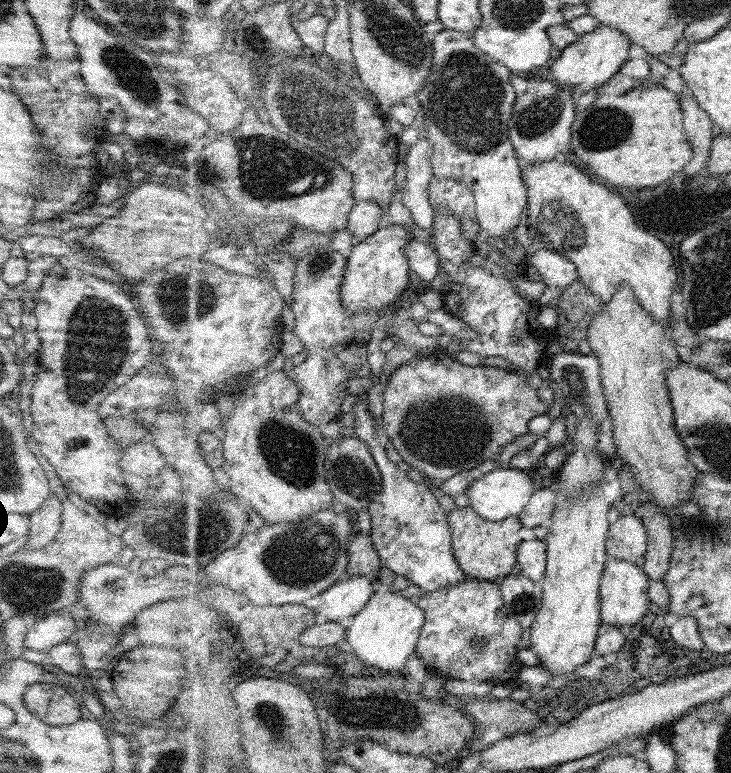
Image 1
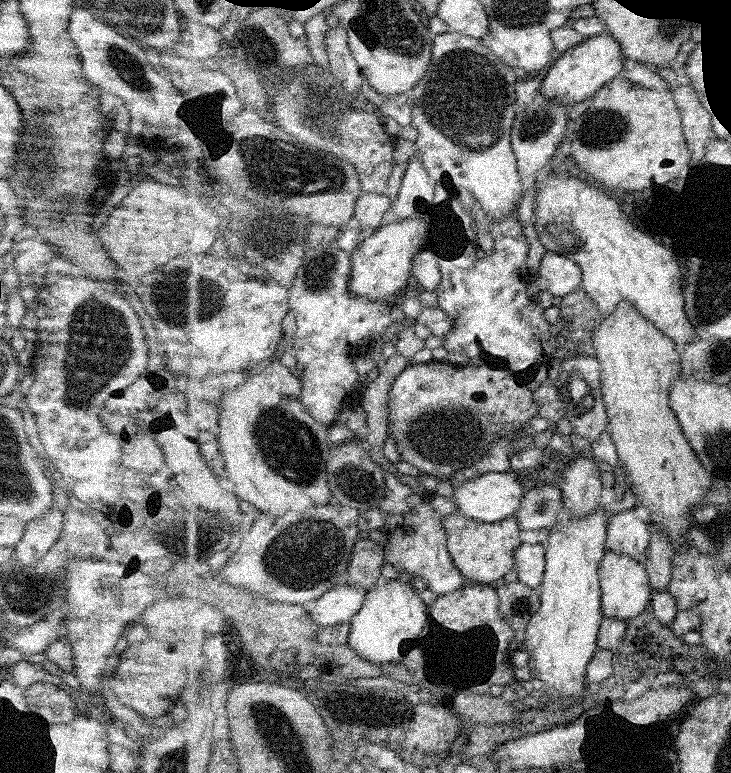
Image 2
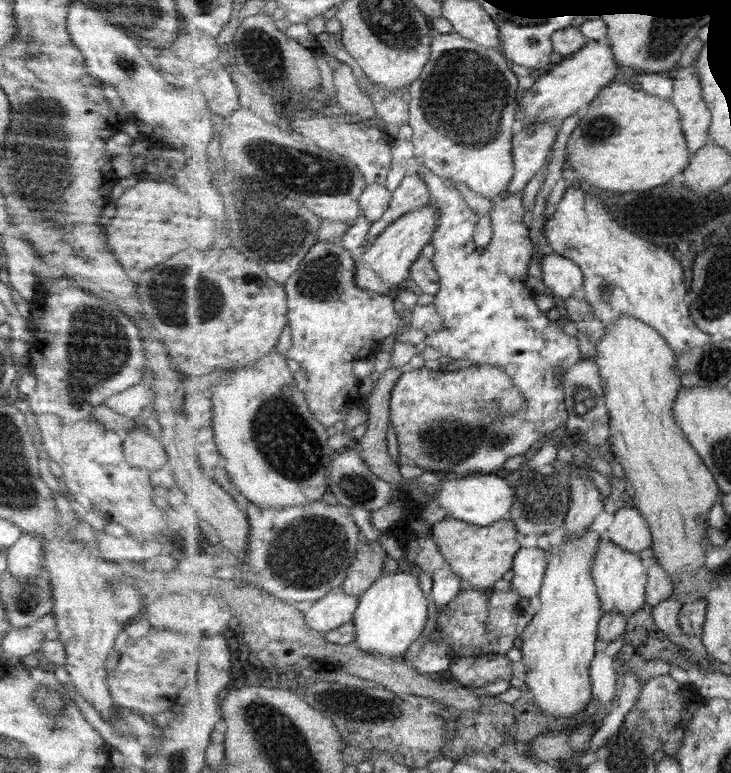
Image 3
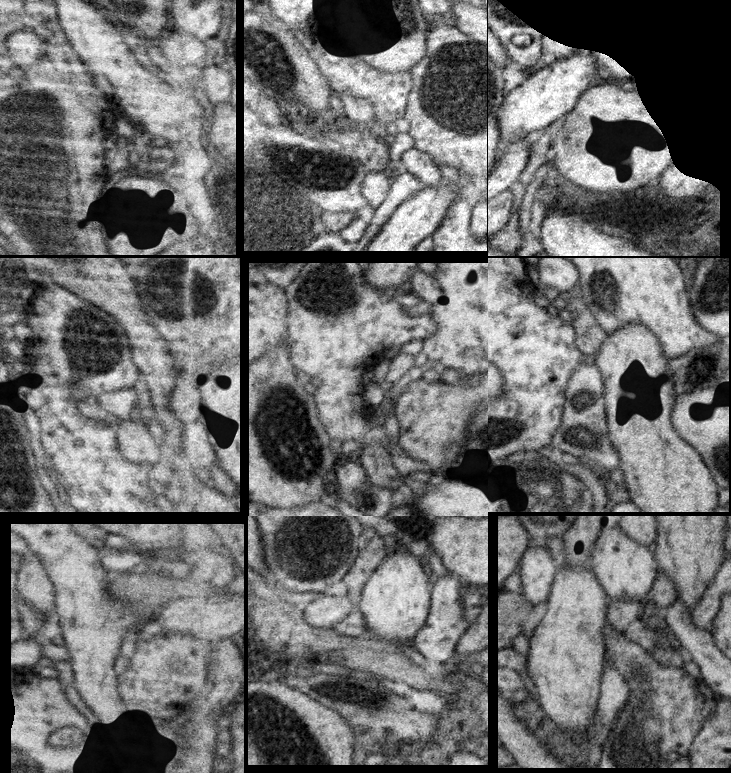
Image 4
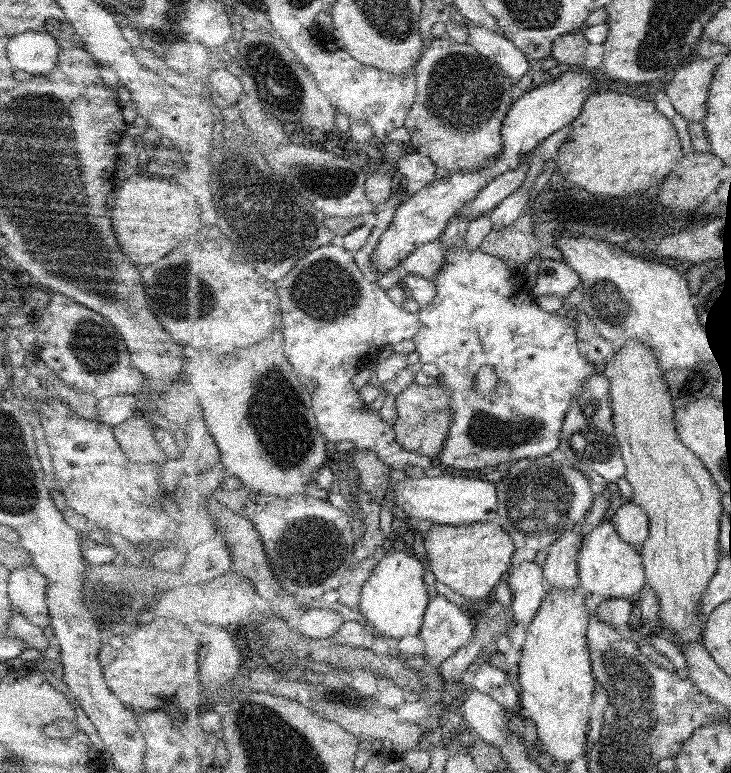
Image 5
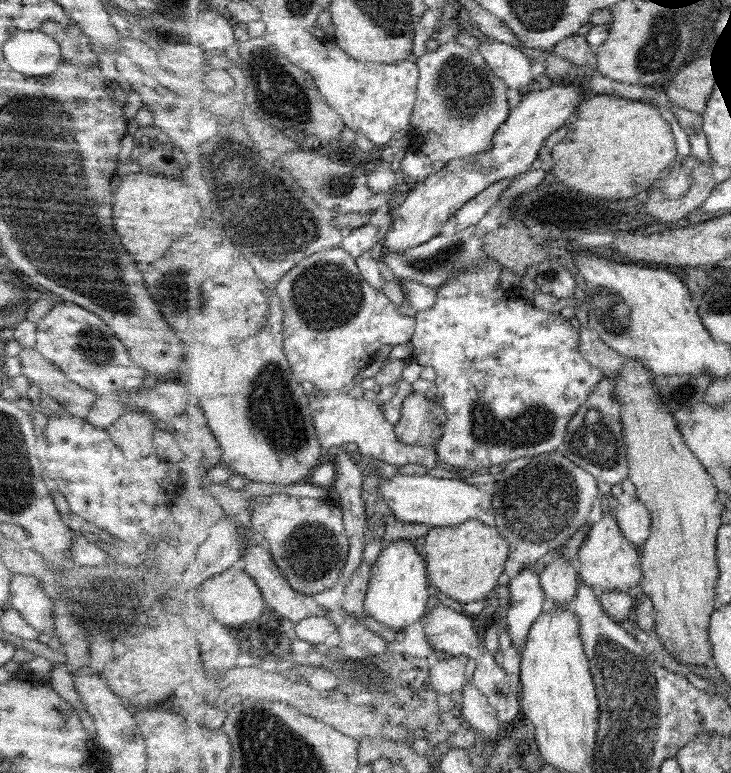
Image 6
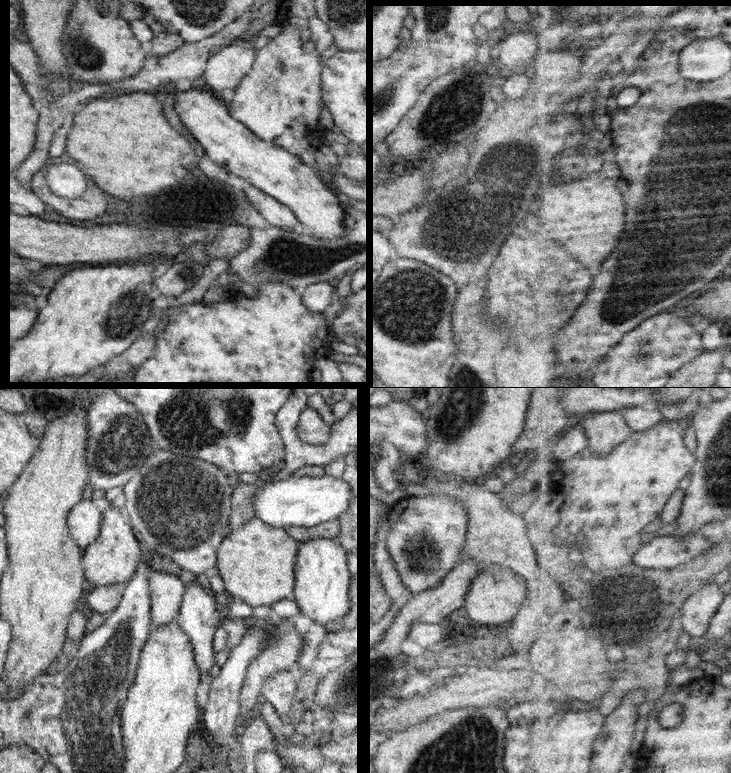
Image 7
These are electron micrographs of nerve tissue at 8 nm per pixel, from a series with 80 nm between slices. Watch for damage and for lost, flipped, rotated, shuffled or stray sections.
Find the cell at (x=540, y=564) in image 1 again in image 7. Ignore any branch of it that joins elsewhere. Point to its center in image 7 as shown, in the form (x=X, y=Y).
(x=198, y=616)

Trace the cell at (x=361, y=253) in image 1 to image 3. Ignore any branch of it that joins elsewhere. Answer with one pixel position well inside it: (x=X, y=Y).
(x=388, y=262)

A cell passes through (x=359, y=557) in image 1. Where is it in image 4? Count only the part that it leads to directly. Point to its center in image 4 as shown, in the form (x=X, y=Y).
(x=374, y=556)

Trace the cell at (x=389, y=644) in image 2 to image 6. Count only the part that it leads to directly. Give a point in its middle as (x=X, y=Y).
(x=399, y=595)

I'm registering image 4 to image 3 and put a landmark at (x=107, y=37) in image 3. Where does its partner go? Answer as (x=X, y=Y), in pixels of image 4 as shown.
(x=99, y=34)

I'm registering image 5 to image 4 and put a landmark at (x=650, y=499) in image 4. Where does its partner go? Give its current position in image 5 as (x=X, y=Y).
(x=652, y=503)

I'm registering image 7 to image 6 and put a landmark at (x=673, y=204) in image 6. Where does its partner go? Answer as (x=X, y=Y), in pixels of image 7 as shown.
(x=66, y=199)

